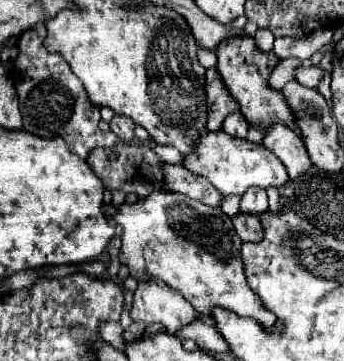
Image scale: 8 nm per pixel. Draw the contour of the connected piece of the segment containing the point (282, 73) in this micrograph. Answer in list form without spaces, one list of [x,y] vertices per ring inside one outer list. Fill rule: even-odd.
[[[298,58],[280,60],[280,64],[274,68],[274,72],[272,72],[272,76],[270,76],[270,86],[282,90],[286,82],[296,80],[296,68],[298,68],[300,64],[302,64],[302,62],[300,62]]]

